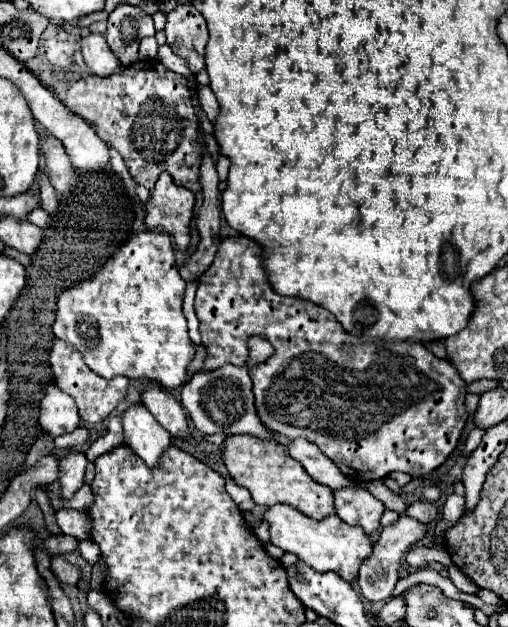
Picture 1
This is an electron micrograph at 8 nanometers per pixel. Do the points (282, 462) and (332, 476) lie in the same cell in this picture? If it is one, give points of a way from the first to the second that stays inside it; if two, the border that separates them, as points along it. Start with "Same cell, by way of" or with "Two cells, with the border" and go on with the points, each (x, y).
Two cells, with the border (286, 447), (289, 456), (292, 456), (293, 460), (300, 462), (311, 478), (334, 491)

